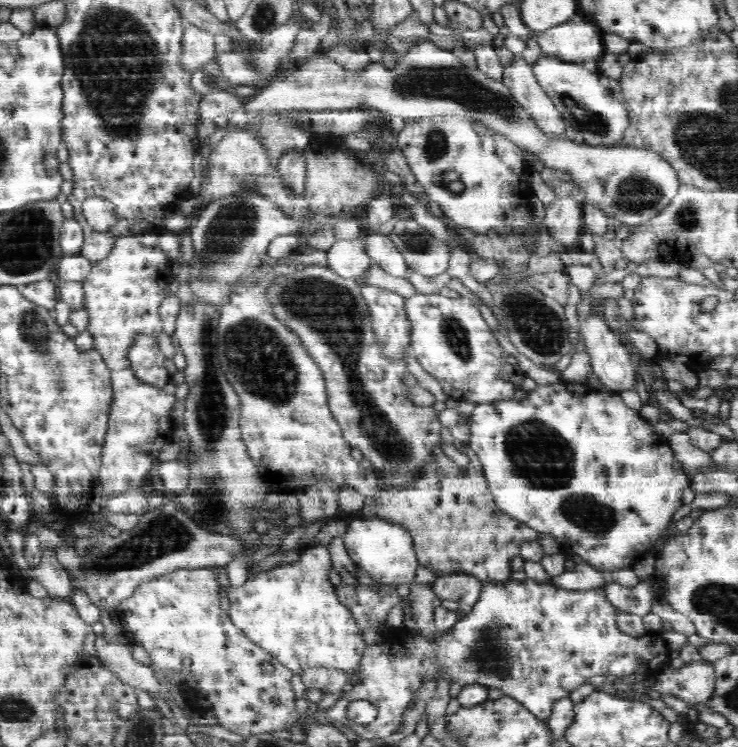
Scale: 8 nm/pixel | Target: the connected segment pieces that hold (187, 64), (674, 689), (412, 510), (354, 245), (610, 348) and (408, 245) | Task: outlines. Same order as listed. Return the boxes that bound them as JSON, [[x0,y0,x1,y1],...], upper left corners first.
[[181,23,215,72],[649,661,715,705],[356,427,539,584],[327,238,371,283],[578,308,636,392],[389,219,450,278]]

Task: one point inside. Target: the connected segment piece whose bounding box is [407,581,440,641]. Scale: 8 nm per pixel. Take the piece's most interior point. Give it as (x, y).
(422, 596)

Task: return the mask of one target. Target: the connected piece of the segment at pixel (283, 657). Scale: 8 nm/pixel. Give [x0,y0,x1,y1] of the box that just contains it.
[227,547,366,674]

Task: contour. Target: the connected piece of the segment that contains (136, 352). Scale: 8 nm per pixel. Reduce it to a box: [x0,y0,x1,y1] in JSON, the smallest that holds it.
[127,333,170,389]

